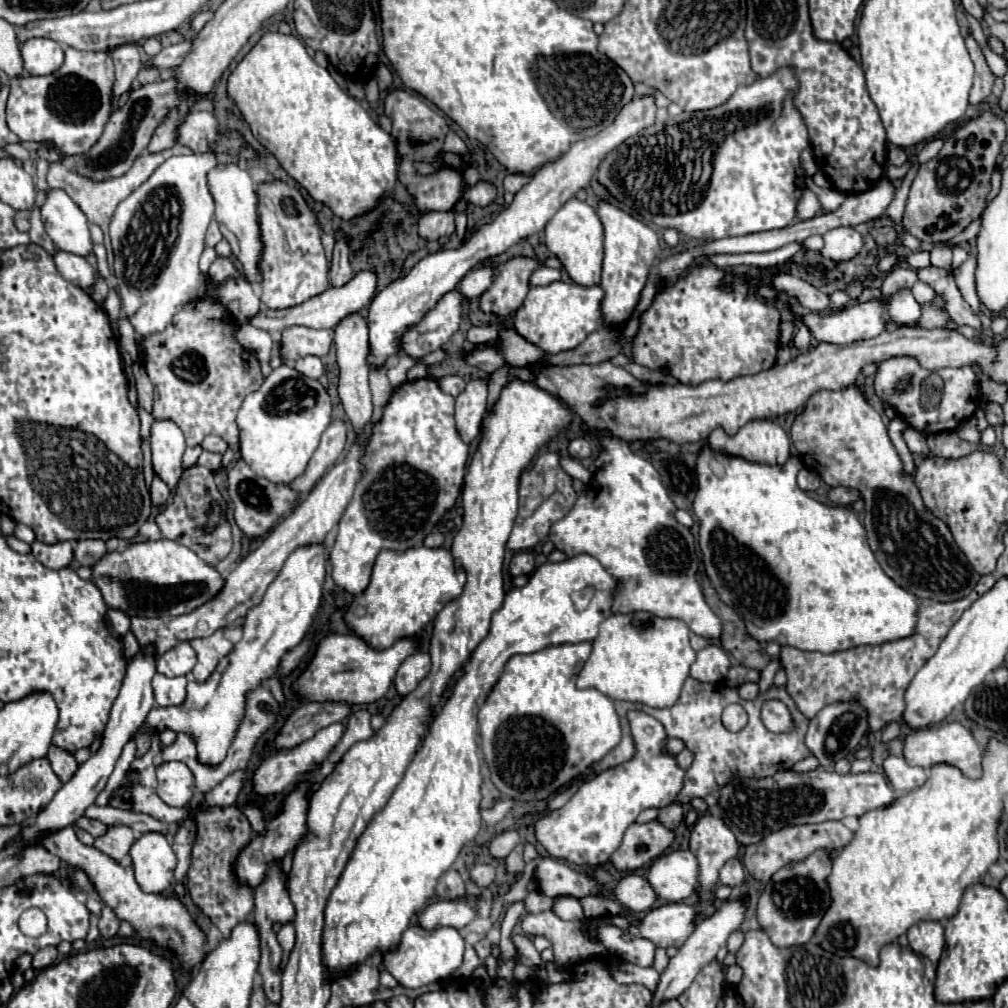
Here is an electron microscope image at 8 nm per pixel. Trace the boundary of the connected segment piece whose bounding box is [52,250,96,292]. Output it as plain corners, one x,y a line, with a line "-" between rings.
58,250
52,256
56,270
70,282
74,282
76,286
80,286
82,290
90,290
90,286
96,282
96,272
94,268
86,262
86,258
78,256
78,254
70,254
64,250

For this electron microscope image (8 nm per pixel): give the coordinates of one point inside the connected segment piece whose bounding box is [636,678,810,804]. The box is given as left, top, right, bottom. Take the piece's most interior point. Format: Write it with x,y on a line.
695,718

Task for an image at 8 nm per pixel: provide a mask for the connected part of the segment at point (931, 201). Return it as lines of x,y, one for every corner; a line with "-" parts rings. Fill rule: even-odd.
980,112
964,126
954,130
940,154
918,168
912,182
902,226
926,244
944,244
960,234
986,208
986,194
990,192
990,176
1006,138
1006,124
994,112

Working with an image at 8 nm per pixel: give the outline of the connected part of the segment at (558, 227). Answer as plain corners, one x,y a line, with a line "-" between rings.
570,198
546,224
548,250
560,258
570,278
580,286
600,284
602,256
604,256
602,242
604,242
604,228
596,210
588,202
582,202
578,198

